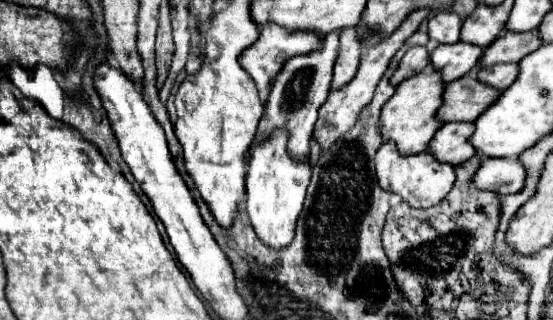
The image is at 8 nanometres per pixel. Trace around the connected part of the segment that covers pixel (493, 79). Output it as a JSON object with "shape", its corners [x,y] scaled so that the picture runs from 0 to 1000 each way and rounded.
{"shape":[[[897,200],[890,213],[872,206],[861,238],[875,263],[908,281],[908,275],[919,275],[919,263],[926,263],[933,250],[933,225],[937,225],[937,206],[933,200]]]}

